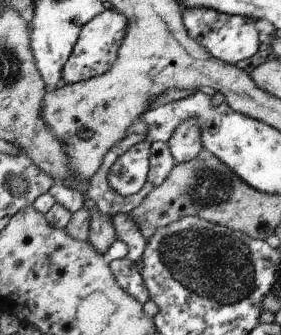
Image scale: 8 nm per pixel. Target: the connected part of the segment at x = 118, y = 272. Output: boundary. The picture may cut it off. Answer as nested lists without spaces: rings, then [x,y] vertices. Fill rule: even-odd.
[[[127,258],[115,260],[110,263],[111,271],[115,276],[115,281],[123,291],[127,291],[131,297],[135,297],[143,306],[149,301],[147,286],[137,269],[136,263],[129,261]]]

